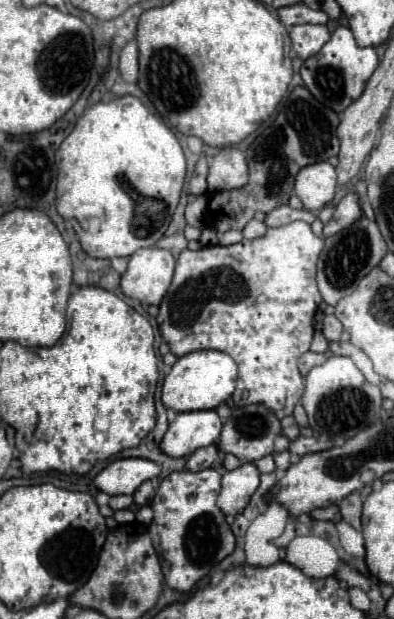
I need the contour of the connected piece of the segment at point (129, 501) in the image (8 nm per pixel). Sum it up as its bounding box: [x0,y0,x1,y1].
[109,495,133,511]

